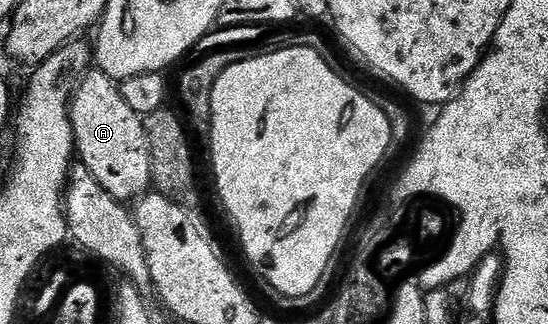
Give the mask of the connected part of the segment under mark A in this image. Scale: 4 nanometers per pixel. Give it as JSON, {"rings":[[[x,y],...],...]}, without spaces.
{"rings":[[[88,71],[71,98],[71,125],[78,159],[113,198],[131,202],[152,187],[151,151],[143,117],[129,110],[116,81],[101,71]]]}

